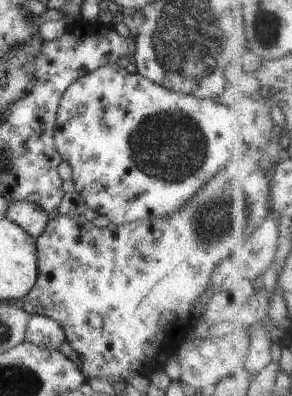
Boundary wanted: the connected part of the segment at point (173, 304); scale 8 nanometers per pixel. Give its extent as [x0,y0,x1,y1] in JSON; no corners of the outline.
[23,147,274,380]

